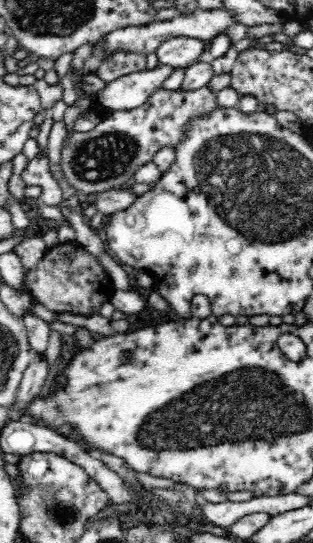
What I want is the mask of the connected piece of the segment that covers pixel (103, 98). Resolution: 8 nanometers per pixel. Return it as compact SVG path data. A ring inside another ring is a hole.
M158 63L153 69L116 78L90 98L94 106L99 104L108 109L132 110L144 104L172 71L171 66Z

